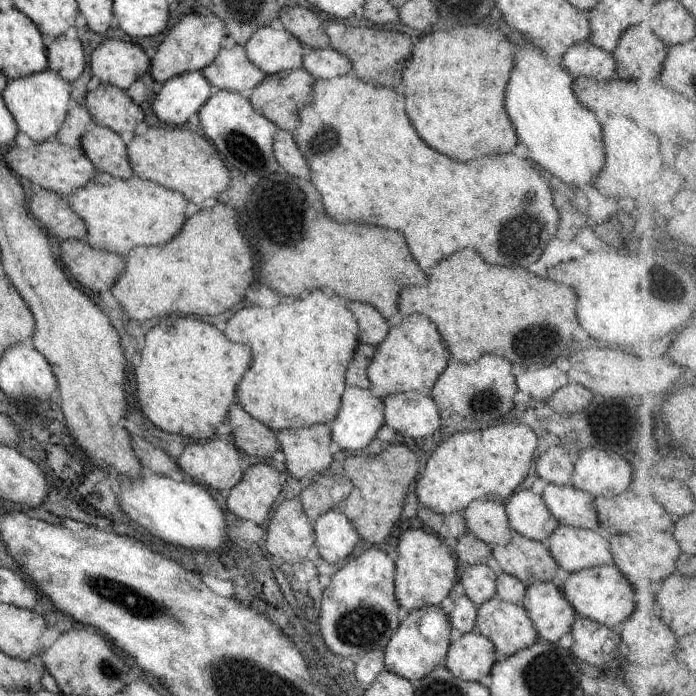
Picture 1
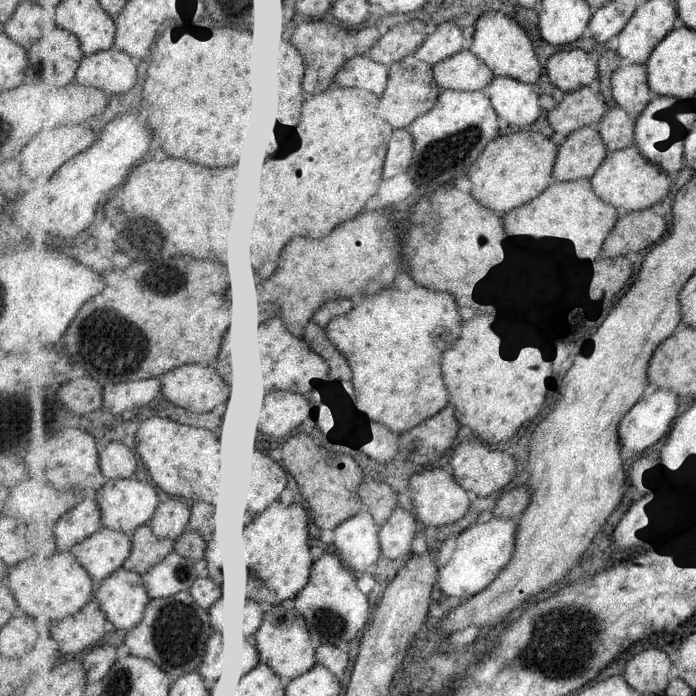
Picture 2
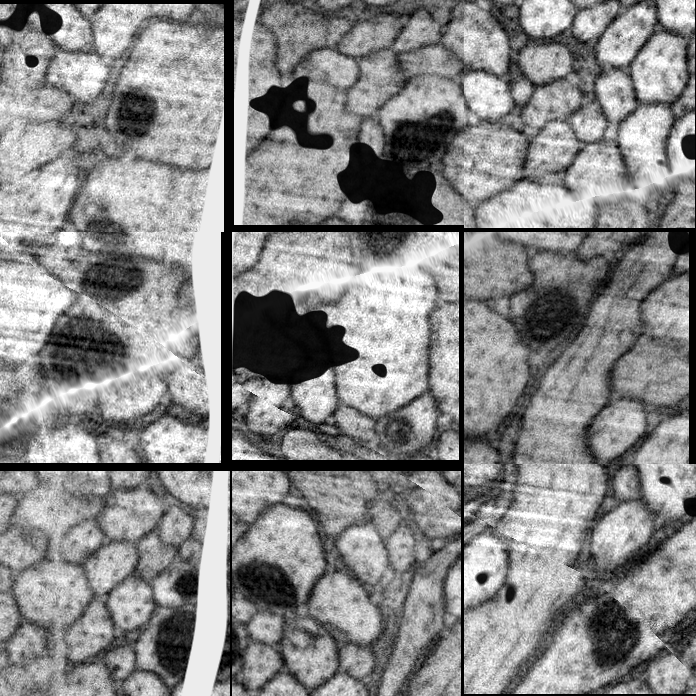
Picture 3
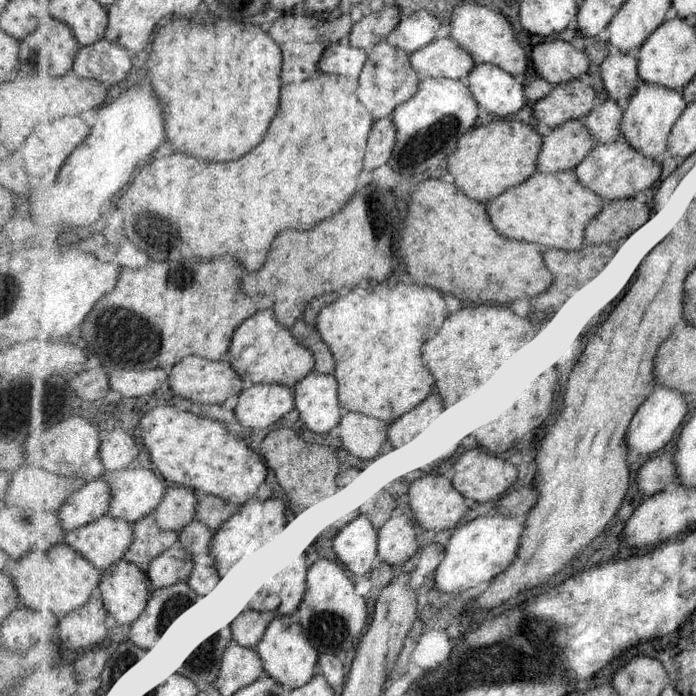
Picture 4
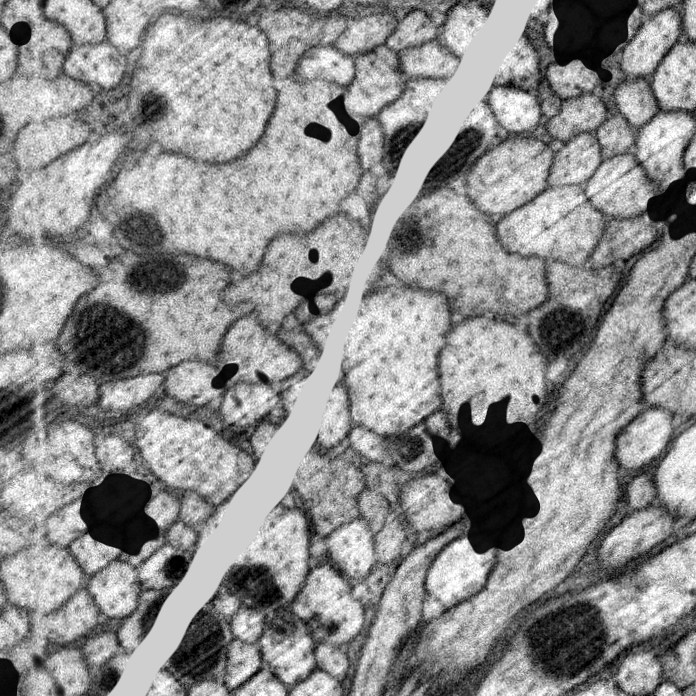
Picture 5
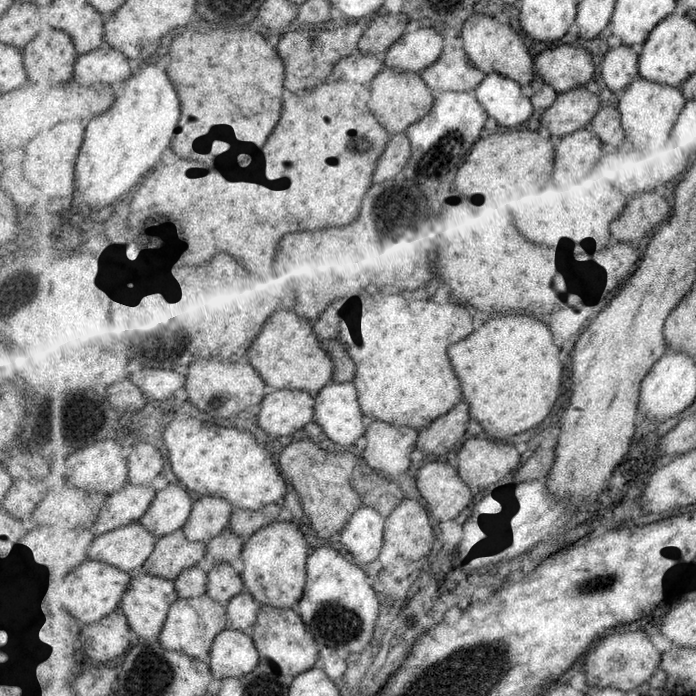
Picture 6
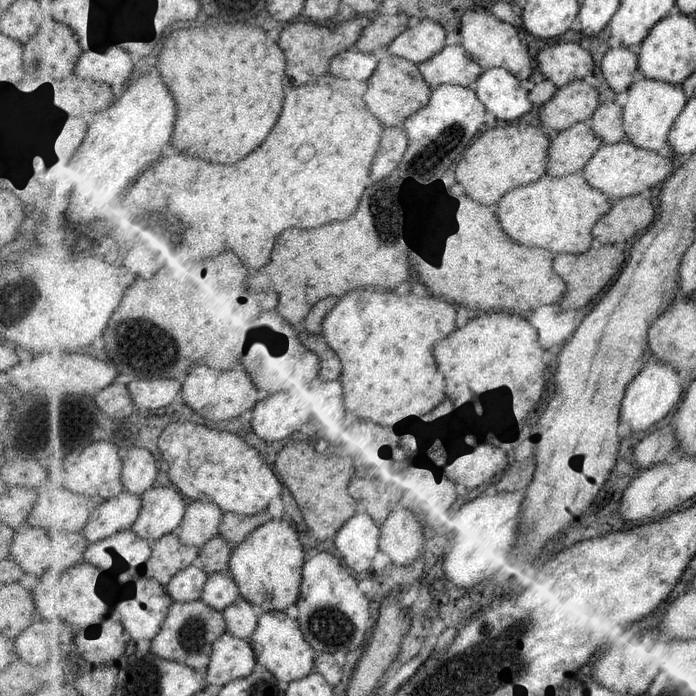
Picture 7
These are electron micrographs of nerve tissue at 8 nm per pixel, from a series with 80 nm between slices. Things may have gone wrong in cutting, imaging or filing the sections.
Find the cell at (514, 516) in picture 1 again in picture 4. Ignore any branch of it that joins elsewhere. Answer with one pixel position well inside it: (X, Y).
(137, 491)

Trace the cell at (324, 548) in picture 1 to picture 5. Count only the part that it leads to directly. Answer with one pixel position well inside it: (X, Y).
(353, 548)

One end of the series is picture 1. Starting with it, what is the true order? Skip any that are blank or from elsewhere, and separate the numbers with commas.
1, 6, 7, 4, 2, 5, 3

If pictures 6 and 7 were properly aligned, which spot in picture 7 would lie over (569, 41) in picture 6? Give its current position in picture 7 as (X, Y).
(572, 36)

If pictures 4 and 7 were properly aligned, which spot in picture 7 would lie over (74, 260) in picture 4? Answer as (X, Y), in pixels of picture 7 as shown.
(82, 267)

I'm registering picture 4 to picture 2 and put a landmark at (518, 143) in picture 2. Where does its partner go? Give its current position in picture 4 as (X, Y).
(497, 133)

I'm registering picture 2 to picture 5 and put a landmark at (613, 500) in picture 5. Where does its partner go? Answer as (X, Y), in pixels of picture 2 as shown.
(613, 493)

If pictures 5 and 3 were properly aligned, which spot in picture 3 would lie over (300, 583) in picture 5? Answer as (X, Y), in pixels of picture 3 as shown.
(317, 586)

